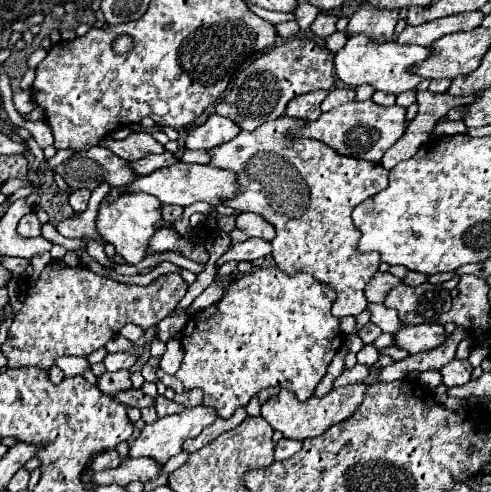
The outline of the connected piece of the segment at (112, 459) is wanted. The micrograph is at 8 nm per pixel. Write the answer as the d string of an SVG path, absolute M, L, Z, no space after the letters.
M115 449L111 451L103 451L99 455L95 455L95 459L91 461L91 471L103 471L103 469L115 469L119 467L121 459L119 459L119 453Z

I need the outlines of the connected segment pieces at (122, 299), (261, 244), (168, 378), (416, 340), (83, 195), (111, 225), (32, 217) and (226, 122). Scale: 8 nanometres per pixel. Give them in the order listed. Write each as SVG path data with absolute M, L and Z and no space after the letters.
M45 265L41 275L33 281L33 287L29 285L23 307L15 313L1 351L9 359L9 367L37 365L51 369L53 361L61 355L87 357L105 347L105 343L113 339L127 323L135 323L141 329L155 327L177 309L185 293L187 283L179 273L161 275L141 287L99 277L81 265L61 269L51 269L51 265Z
M247 239L239 245L233 245L225 255L217 259L217 265L221 267L227 261L255 261L259 257L265 257L271 253L271 243L263 239Z
M157 369L157 377L159 377L159 381L165 385L165 387L169 387L169 389L173 389L175 393L183 393L185 391L185 387L183 387L183 383L175 377L175 375L167 375L165 371L161 371L161 369Z
M415 325L415 327L403 327L395 335L395 345L405 349L407 353L421 353L431 351L447 341L447 331L443 325Z
M77 189L75 193L69 195L69 205L73 207L75 213L83 213L87 209L89 195L91 195L91 191L87 191L87 189Z
M123 193L119 195L119 199L111 201L111 199L103 199L99 205L99 213L95 219L95 227L97 233L103 241L111 243L117 251L117 255L121 255L125 259L125 263L135 265L145 257L147 251L147 243L151 239L151 235L155 233L155 223L161 219L161 203L159 199L155 199L153 195L147 193Z
M35 213L25 215L25 217L19 221L17 231L19 231L19 235L23 235L23 237L39 237L39 235L41 235L41 223L39 223L37 215L35 215Z
M211 115L203 125L195 127L187 137L187 149L213 149L239 135L239 125L221 115Z

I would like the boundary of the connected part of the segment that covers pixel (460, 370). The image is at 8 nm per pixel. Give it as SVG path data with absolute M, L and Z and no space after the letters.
M453 359L451 363L447 363L445 367L439 369L441 377L443 377L443 385L447 387L457 387L457 385L465 385L471 379L471 363L469 361L459 361Z

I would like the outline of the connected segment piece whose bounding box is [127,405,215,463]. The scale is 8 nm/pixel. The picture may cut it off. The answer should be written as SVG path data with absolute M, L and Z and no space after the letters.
M191 407L181 415L169 415L149 423L141 429L139 437L129 443L127 457L151 457L157 463L167 463L179 453L181 445L199 435L203 427L215 421L215 411L211 407Z

